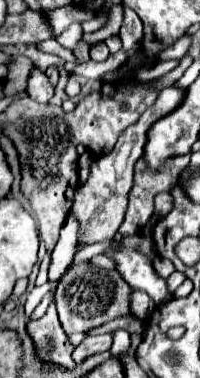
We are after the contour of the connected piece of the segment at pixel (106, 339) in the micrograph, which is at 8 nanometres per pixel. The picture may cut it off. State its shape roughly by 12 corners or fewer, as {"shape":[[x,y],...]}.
{"shape":[[112,332],[84,338],[72,358],[82,362],[100,350],[110,350]]}

